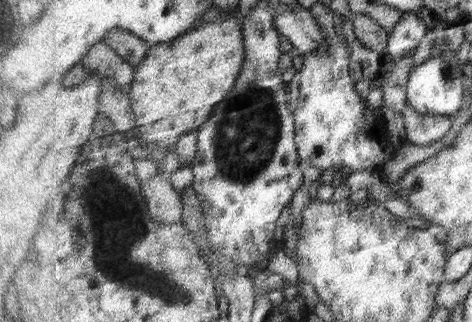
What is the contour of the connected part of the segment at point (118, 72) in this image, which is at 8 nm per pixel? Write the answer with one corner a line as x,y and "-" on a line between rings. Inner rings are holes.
101,41
92,46
82,66
97,72
100,76
114,78
120,90
124,90
127,95
130,94
130,88
132,88
130,83
136,76
136,69
133,64
124,61
106,42

